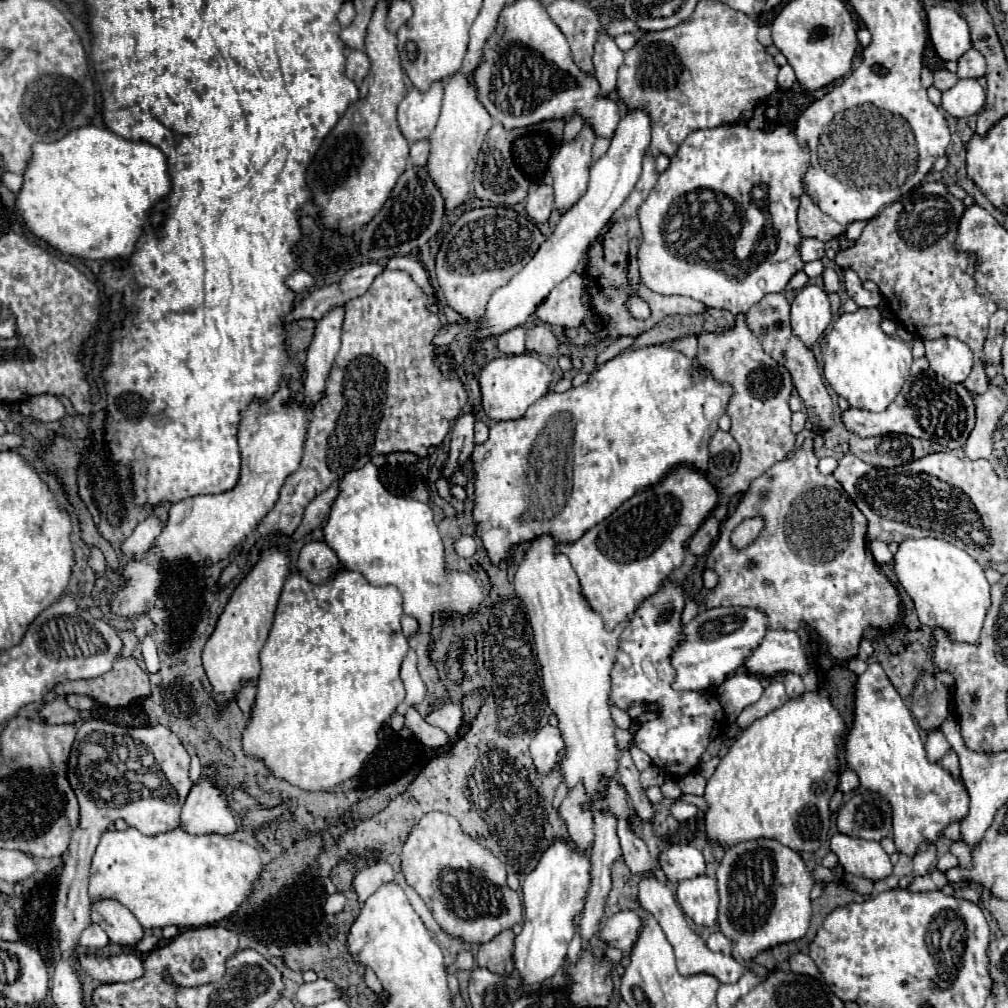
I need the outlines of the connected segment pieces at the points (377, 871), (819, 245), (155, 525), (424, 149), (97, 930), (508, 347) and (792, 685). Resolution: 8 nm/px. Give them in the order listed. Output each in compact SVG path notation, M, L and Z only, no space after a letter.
M379 861L375 865L369 865L365 869L361 869L355 877L353 877L353 887L359 895L359 903L363 905L381 885L391 883L395 877L393 867L385 861Z
M803 239L801 241L801 257L803 261L813 261L813 259L823 259L825 255L825 243L819 239Z
M149 515L145 521L141 521L135 527L131 537L123 543L123 553L127 553L127 555L145 553L147 549L153 547L153 543L161 535L163 527L165 527L165 521L161 521L157 515Z
M423 139L423 141L415 141L411 145L411 161L415 165L427 165L427 159L429 159L429 139Z
M91 923L81 934L79 945L88 949L98 949L109 945L109 939L107 933L97 923Z
M523 325L503 333L497 341L497 349L505 355L523 355L525 353L525 334Z
M785 673L783 675L783 685L785 685L789 697L799 697L799 693L805 691L803 679L799 675L795 675L795 673Z

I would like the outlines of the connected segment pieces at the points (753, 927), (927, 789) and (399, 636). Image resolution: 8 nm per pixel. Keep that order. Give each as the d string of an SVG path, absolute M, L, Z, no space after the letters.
M753 839L729 847L723 855L723 861L717 869L719 881L719 927L725 937L731 937L735 945L735 959L753 959L759 951L801 939L807 933L811 919L811 901L809 893L815 885L813 873L807 869L803 857L781 845L775 839Z
M869 663L867 671L859 675L857 679L857 691L855 691L855 721L847 737L845 745L845 759L847 765L859 775L861 785L869 791L881 793L893 809L893 835L895 845L899 853L905 853L909 857L915 857L921 849L921 845L933 845L943 835L943 829L949 827L949 823L959 823L967 817L969 809L969 793L961 777L951 775L941 761L931 763L927 759L925 747L921 743L921 735L917 729L917 723L911 715L911 711L905 707L903 699L887 679L885 671L879 663Z
M341 569L331 581L327 581L323 585L313 585L311 581L303 579L299 573L291 573L289 579L285 581L267 643L259 655L261 673L257 679L257 697L255 697L253 707L251 707L249 723L243 731L243 753L247 757L261 759L277 779L285 779L287 783L301 787L303 791L309 791L309 793L333 791L341 783L353 779L361 771L368 756L377 749L377 731L391 717L395 707L405 699L405 689L403 689L403 683L399 679L399 667L401 667L401 661L403 661L409 645L407 645L407 637L401 631L401 615L403 615L401 605L403 605L403 597L401 597L397 587L371 585L361 573L355 573L355 571Z

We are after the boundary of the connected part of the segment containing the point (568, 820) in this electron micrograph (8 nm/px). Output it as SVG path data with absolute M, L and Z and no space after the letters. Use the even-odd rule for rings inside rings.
M577 785L573 791L567 793L559 813L569 829L571 839L583 853L589 855L593 849L595 831L593 831L593 815L591 811L585 811L585 807L587 807L587 793L583 793L583 785Z

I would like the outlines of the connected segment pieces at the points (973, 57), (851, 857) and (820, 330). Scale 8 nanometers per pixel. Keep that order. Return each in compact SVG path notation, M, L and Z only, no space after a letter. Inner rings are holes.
M969 49L959 59L959 69L957 69L959 77L973 77L973 79L977 79L977 77L983 77L985 73L987 73L987 61L977 49Z
M837 833L831 837L831 851L839 857L847 873L875 883L887 879L893 871L889 855L877 841L863 841Z
M807 285L791 303L793 335L805 345L813 347L831 323L831 307L827 293L817 285Z

